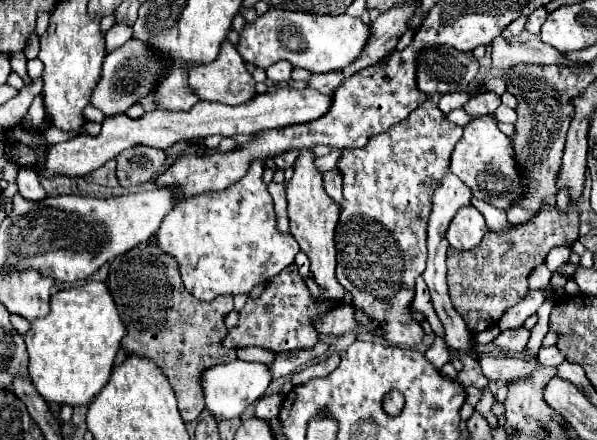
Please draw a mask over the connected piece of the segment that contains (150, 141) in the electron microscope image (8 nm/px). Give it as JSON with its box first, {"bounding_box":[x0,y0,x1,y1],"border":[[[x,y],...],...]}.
{"bounding_box":[36,86,332,178],"border":[[[270,86],[266,94],[258,94],[252,100],[238,106],[224,106],[220,102],[198,102],[188,112],[170,112],[170,110],[154,110],[146,112],[142,118],[132,120],[126,114],[106,118],[102,122],[102,130],[98,136],[80,134],[68,142],[52,144],[46,154],[46,162],[36,170],[38,176],[54,178],[54,176],[84,176],[108,160],[116,158],[122,150],[132,146],[150,146],[150,148],[168,148],[180,140],[206,138],[206,136],[234,136],[234,134],[256,134],[262,130],[284,128],[292,124],[306,124],[324,116],[332,106],[332,94],[322,94],[312,88],[292,90],[292,88],[274,88]]]}

